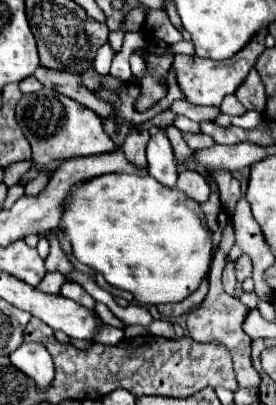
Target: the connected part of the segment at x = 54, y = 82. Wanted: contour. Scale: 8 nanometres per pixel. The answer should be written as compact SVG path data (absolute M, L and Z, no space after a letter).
M39 65L39 69L35 71L35 77L41 81L41 85L51 87L51 89L75 99L77 103L93 109L101 117L107 117L111 113L111 107L105 101L97 99L89 89L85 89L81 83L81 77L75 73L59 73L55 69L43 69L43 65Z

